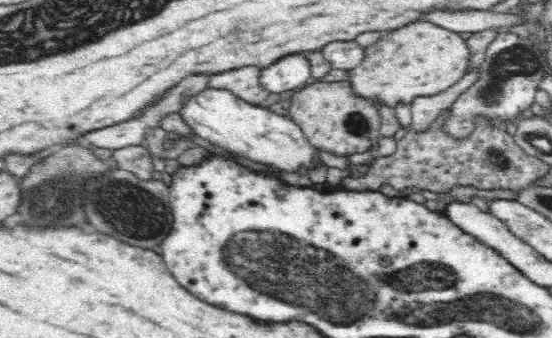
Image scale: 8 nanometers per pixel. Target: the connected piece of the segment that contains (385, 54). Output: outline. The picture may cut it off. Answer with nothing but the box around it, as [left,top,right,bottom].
[349,20,471,108]

